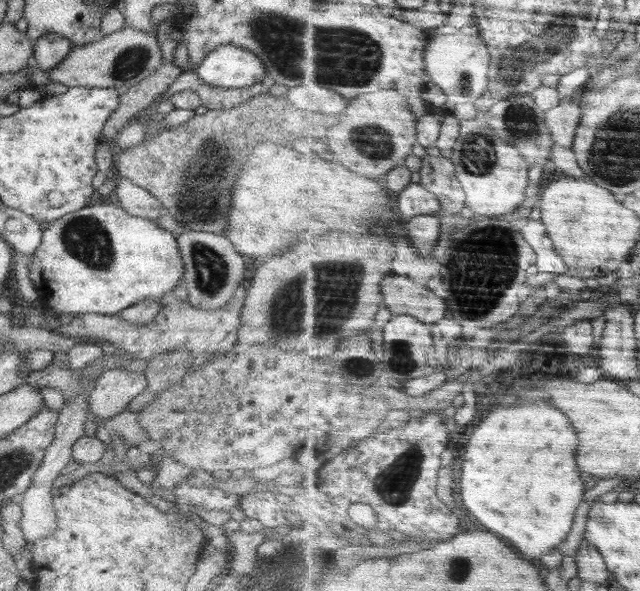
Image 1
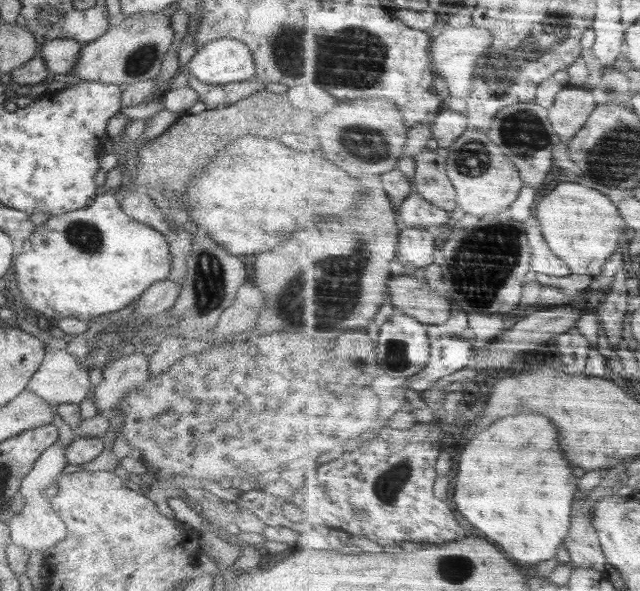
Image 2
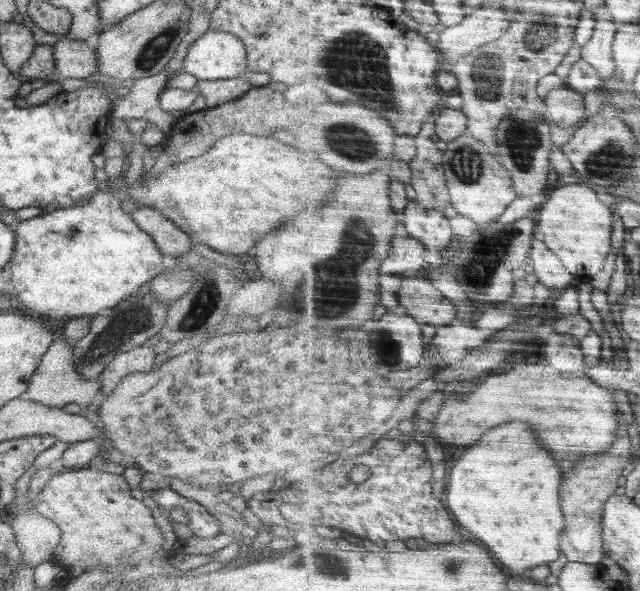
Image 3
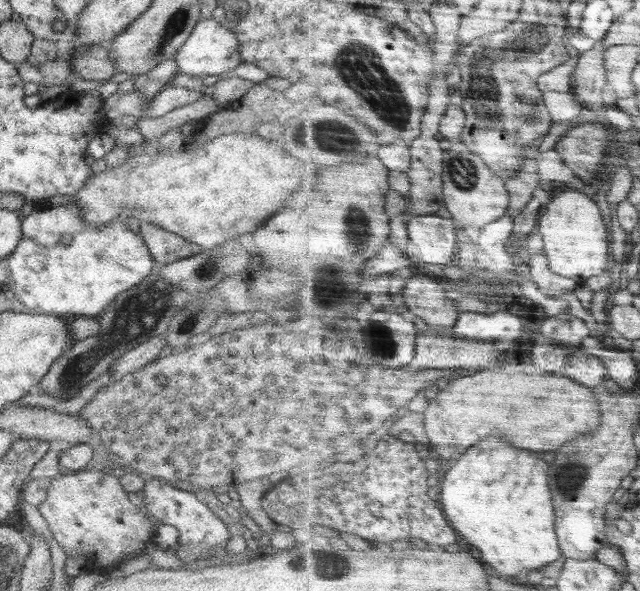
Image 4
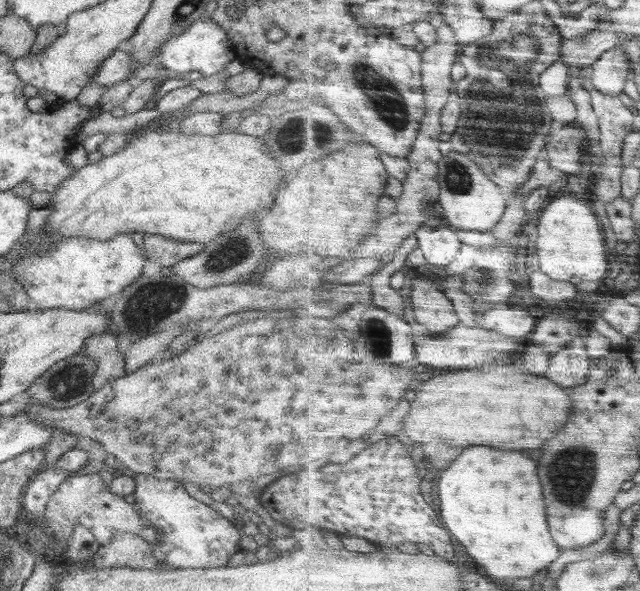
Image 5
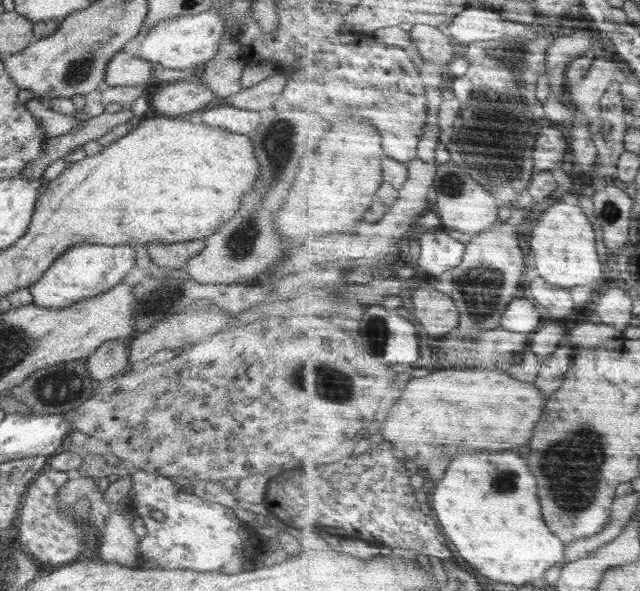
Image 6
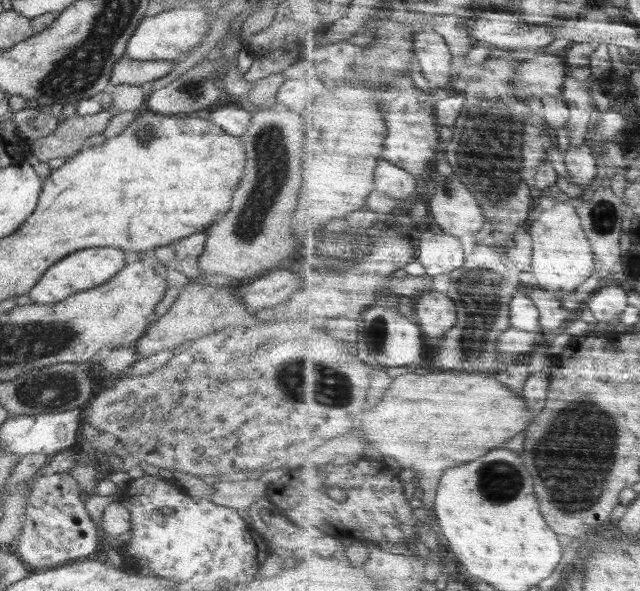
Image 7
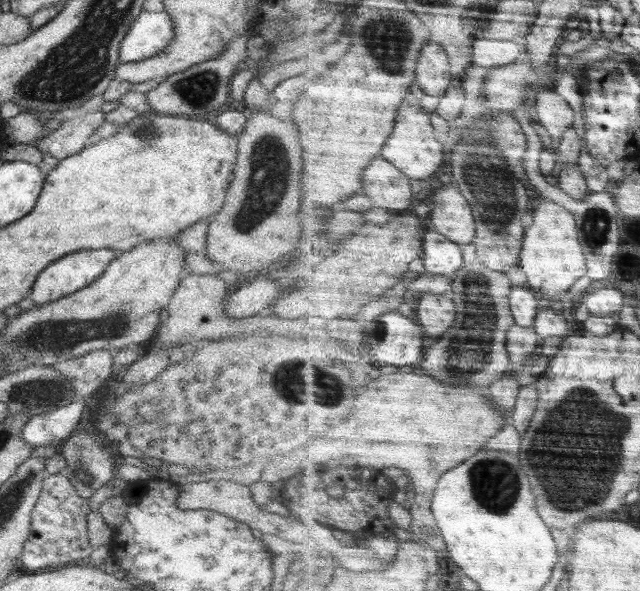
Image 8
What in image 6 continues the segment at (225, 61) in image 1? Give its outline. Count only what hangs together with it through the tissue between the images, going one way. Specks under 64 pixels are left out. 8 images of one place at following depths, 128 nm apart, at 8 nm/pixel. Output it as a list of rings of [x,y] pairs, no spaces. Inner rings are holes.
[[[215,3],[204,12],[175,16],[154,25],[154,28],[144,32],[144,39],[140,44],[140,58],[172,70],[186,70],[204,65],[217,55],[225,33],[219,5],[220,3]]]

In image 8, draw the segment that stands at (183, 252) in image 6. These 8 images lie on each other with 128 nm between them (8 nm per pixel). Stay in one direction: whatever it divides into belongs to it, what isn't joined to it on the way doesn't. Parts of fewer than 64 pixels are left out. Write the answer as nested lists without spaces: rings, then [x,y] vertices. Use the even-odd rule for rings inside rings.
[[[204,219],[192,227],[186,228],[175,237],[185,252],[186,272],[206,275],[225,270],[222,264],[209,259],[205,249],[208,242],[209,225],[212,221],[213,219]]]

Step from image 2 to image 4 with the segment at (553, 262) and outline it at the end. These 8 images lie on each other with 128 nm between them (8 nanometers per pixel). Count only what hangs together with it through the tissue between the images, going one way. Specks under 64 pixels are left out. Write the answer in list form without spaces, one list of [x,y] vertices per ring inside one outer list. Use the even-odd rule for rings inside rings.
[[[546,252],[538,254],[534,258],[534,276],[536,282],[540,284],[540,288],[550,294],[550,296],[560,296],[565,292],[573,291],[581,282],[568,278],[567,276],[560,276],[550,268],[551,260],[548,258]]]

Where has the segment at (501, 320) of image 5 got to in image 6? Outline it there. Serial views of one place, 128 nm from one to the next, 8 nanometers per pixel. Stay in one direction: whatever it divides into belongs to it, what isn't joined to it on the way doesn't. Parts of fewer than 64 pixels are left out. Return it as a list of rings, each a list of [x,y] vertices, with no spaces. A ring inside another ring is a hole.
[[[514,300],[504,318],[506,320],[502,320],[502,326],[514,332],[534,332],[542,324],[542,312],[530,300]]]

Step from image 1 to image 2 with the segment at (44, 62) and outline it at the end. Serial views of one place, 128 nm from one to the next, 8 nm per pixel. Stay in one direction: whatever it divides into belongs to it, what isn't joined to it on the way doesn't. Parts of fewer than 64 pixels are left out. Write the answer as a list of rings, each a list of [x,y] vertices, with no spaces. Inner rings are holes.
[[[54,39],[40,46],[41,57],[51,74],[69,75],[83,44],[72,39]]]

